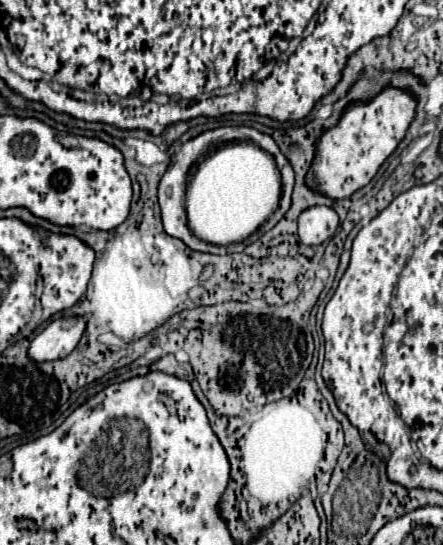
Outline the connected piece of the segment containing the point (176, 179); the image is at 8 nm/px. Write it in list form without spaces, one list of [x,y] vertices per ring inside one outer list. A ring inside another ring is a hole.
[[[223,126],[223,128],[215,128],[215,130],[205,130],[205,132],[197,134],[195,138],[191,138],[191,140],[187,140],[187,142],[181,144],[181,148],[179,148],[179,150],[175,152],[175,156],[171,158],[171,164],[169,164],[167,172],[163,174],[163,178],[161,178],[161,182],[159,182],[159,206],[161,206],[161,216],[163,216],[163,228],[165,228],[165,232],[167,232],[169,236],[183,240],[183,242],[185,242],[189,248],[193,248],[193,250],[217,254],[217,246],[215,246],[215,244],[207,244],[207,242],[199,240],[199,238],[187,228],[187,212],[185,211],[184,203],[189,168],[193,166],[193,162],[195,162],[203,152],[207,152],[207,148],[209,148],[211,144],[217,144],[217,142],[231,142],[231,140],[243,140],[243,136],[247,136],[247,140],[255,140],[255,144],[259,144],[259,148],[263,148],[265,152],[271,152],[271,156],[275,156],[277,168],[279,168],[279,172],[281,172],[281,176],[283,176],[283,188],[281,188],[283,196],[281,196],[279,208],[271,214],[271,220],[267,220],[267,224],[263,224],[263,228],[259,228],[259,236],[261,236],[263,232],[271,230],[271,228],[283,218],[283,214],[289,210],[289,204],[291,204],[291,190],[293,190],[293,168],[291,168],[289,160],[281,154],[279,146],[275,144],[275,140],[273,140],[271,136],[267,136],[267,134],[263,134],[263,132],[255,130],[255,128],[249,128],[249,126]]]

